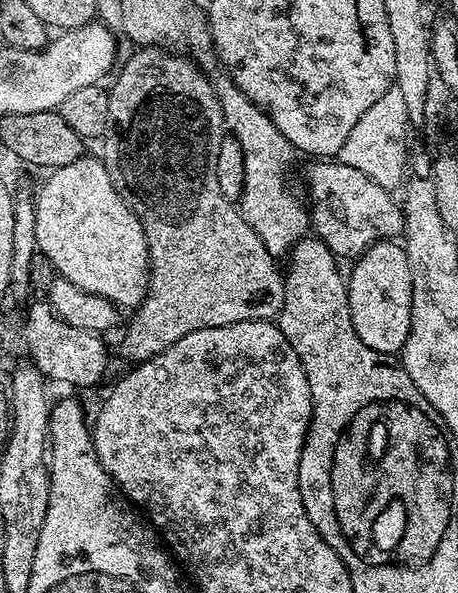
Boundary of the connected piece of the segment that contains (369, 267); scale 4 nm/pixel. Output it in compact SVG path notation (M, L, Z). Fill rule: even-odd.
M395 240L375 242L354 259L353 265L351 274L349 270L346 275L353 328L373 352L398 355L409 336L413 300L413 280L406 249Z

